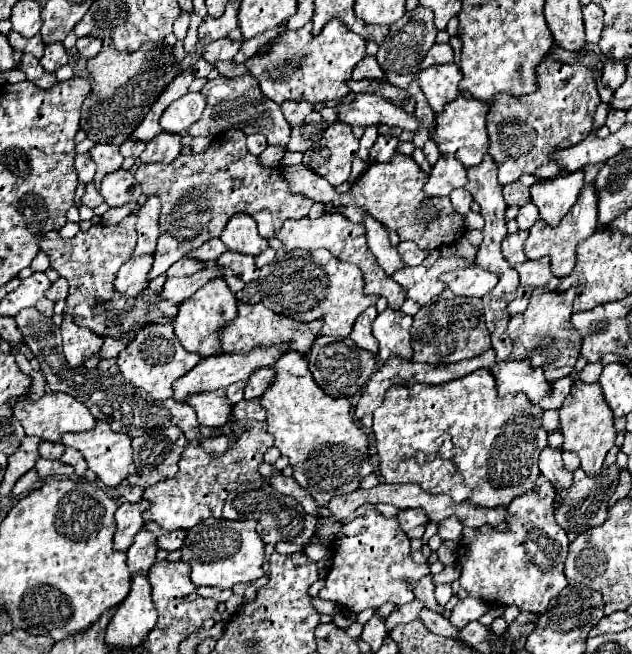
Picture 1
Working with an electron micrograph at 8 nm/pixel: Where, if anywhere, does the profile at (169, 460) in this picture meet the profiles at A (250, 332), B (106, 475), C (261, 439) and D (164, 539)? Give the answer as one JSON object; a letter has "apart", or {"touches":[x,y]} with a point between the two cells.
{"A":"apart","B":{"touches":[135,468]},"C":{"touches":[174,475]},"D":"apart"}

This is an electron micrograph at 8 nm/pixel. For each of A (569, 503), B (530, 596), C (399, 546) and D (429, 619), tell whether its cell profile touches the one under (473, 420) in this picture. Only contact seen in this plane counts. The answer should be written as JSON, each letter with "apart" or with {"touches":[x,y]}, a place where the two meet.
{"A":"apart","B":{"touches":[526,491]},"C":"apart","D":"apart"}

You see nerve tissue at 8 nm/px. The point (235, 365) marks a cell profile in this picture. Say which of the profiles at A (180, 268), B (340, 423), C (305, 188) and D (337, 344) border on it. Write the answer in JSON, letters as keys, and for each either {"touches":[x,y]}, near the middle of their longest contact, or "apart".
{"A":"apart","B":{"touches":[280,355]},"C":"apart","D":"apart"}

